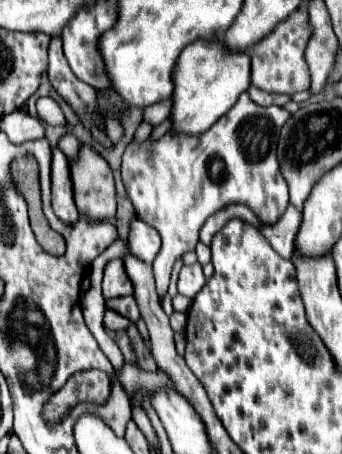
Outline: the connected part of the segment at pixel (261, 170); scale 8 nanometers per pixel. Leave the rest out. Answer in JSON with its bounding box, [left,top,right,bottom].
[122,94,292,296]

